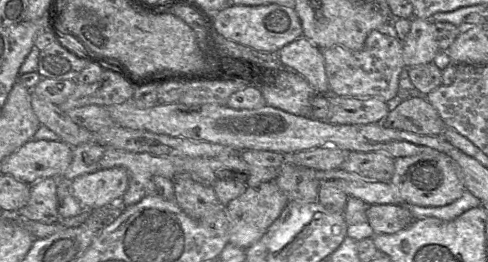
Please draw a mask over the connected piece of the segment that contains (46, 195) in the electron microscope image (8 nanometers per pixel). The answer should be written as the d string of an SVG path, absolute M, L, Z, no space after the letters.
M44 178L31 185L30 197L25 206L17 212L26 219L50 224L59 221L60 216L57 211L57 178Z

